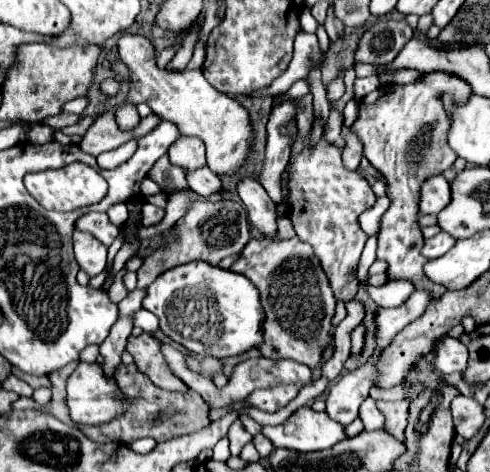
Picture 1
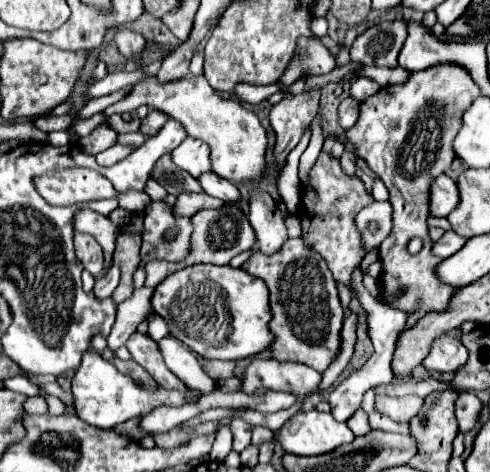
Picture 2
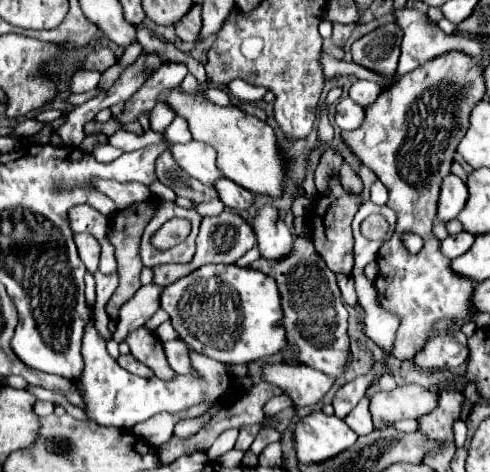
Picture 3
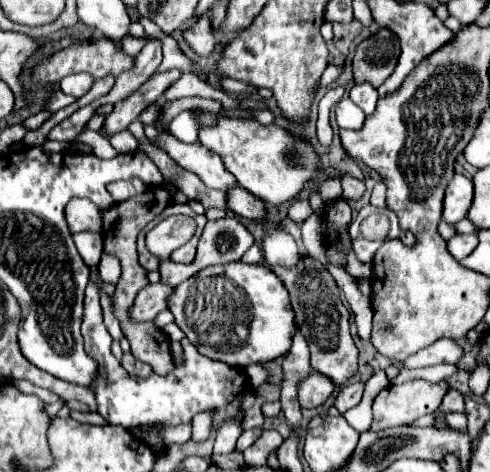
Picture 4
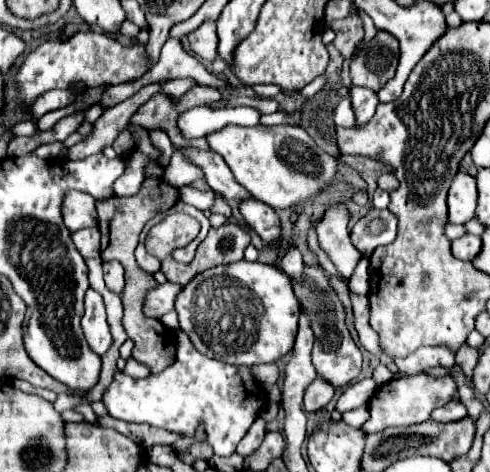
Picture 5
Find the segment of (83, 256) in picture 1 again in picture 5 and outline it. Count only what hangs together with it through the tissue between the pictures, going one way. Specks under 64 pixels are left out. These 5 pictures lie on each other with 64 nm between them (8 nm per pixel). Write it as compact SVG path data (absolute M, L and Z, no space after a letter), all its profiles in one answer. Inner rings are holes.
M82 228L78 232L72 232L74 246L78 252L88 260L88 258L98 258L100 256L100 232L98 228Z

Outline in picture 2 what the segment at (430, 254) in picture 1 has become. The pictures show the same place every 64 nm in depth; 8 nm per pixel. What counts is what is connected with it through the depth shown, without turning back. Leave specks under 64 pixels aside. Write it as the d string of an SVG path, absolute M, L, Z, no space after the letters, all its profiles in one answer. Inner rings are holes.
M446 232L446 234L442 236L442 240L438 240L438 242L434 244L434 252L436 252L436 256L440 256L440 258L448 258L448 256L454 256L466 242L468 242L468 238L460 236L460 234L456 234L456 232Z

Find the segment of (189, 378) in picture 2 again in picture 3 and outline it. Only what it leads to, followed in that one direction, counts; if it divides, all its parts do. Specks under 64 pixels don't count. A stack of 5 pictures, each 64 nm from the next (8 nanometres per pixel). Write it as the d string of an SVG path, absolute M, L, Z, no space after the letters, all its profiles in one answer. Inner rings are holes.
M182 340L166 342L164 350L174 372L188 372L188 346Z

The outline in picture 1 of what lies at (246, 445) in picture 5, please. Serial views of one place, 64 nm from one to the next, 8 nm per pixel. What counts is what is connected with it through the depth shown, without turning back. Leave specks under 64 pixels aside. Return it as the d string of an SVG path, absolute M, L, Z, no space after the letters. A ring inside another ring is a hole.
M234 420L234 422L232 422L230 432L228 432L228 438L230 438L230 452L232 452L232 456L238 456L240 450L242 450L242 446L252 440L250 432L242 426L240 420Z

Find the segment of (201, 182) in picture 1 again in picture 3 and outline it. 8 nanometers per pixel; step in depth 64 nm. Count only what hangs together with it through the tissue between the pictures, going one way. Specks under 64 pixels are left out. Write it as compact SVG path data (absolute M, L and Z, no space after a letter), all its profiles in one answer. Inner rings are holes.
M220 180L220 184L214 186L220 194L220 200L224 202L226 208L230 210L248 210L252 204L254 204L254 194L248 192L246 188L240 188L238 184L234 184L232 180Z

